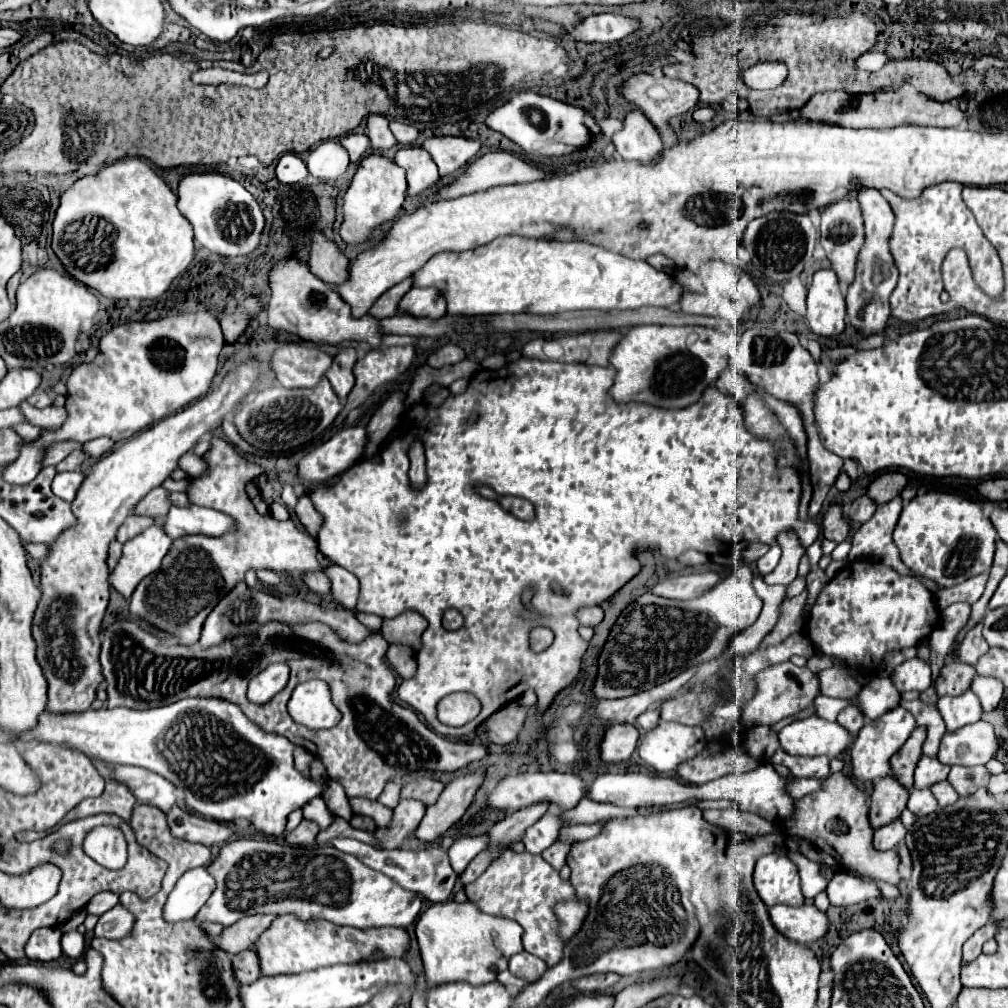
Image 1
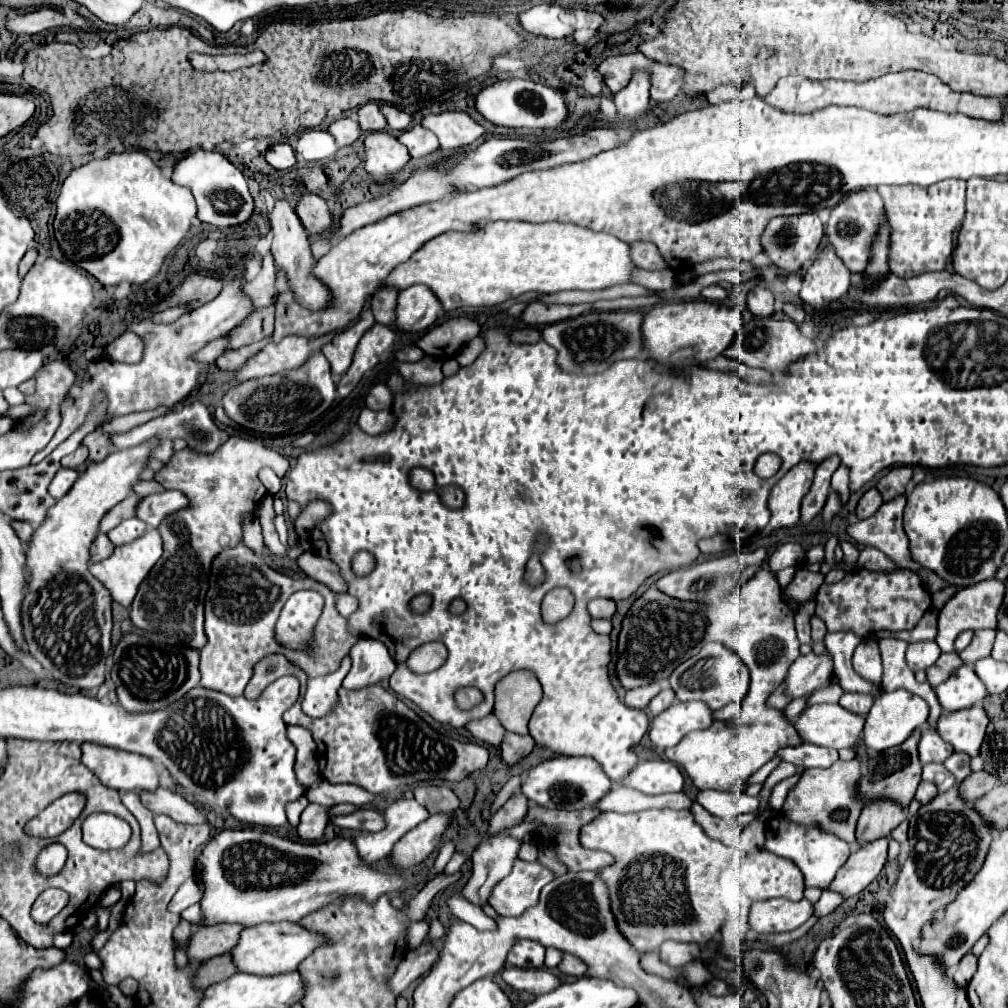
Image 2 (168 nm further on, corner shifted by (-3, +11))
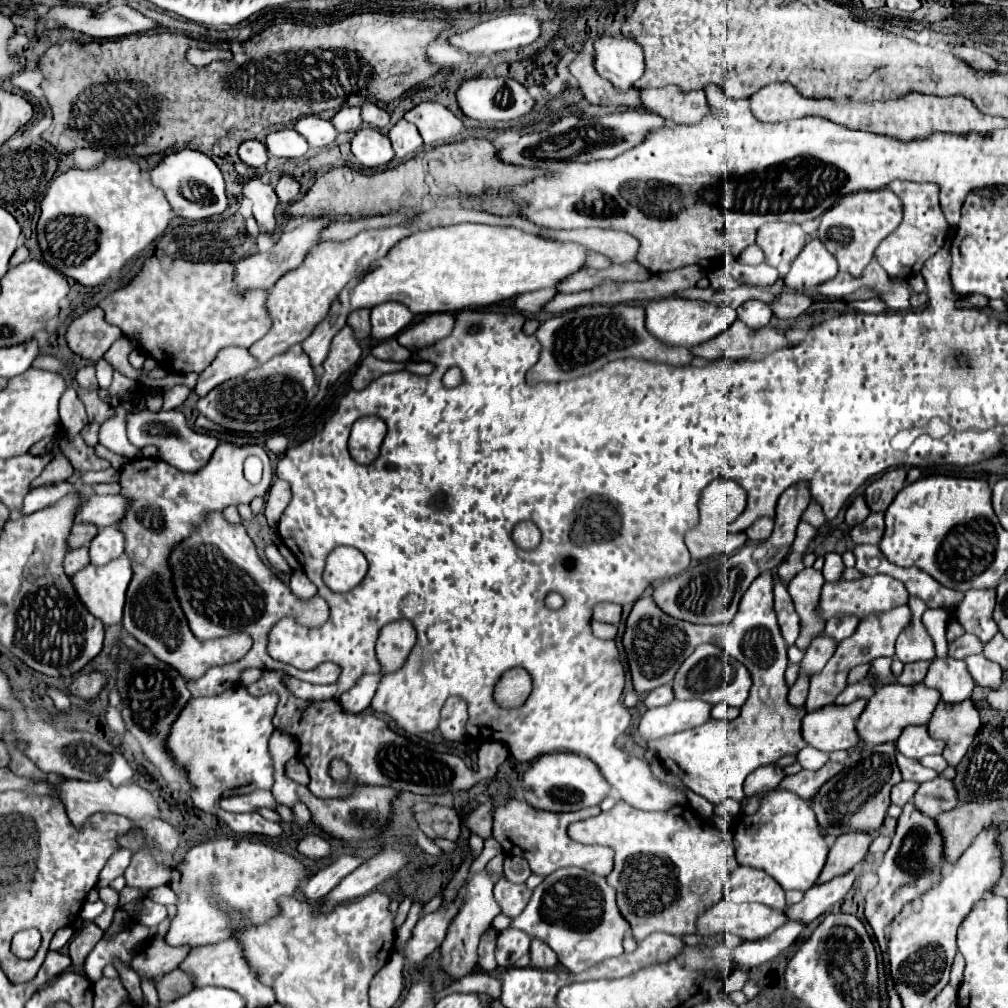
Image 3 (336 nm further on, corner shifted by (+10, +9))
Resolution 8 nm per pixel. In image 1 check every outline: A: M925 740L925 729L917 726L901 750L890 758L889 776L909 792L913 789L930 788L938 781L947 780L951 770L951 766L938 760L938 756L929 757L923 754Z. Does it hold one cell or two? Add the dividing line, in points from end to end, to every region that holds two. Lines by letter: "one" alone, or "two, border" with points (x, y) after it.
A: two, border (922, 753), (912, 773), (913, 788)

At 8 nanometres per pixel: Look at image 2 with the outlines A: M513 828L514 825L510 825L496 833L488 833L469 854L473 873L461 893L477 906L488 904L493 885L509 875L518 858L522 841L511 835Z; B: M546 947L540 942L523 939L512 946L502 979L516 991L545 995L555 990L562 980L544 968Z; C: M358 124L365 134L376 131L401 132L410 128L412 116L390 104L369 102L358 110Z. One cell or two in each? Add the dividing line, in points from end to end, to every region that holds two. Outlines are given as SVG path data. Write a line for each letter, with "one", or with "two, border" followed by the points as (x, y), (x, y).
A: one
B: two, border (507, 966), (512, 964), (517, 967), (543, 967)
C: two, border (380, 104), (380, 111), (384, 115), (388, 129)

